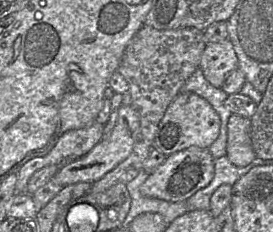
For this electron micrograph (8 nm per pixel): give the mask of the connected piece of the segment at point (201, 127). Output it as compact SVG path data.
M179 93L170 103L162 117L151 149L155 149L165 156L189 147L208 149L220 134L221 120L212 105L201 96L193 93Z

